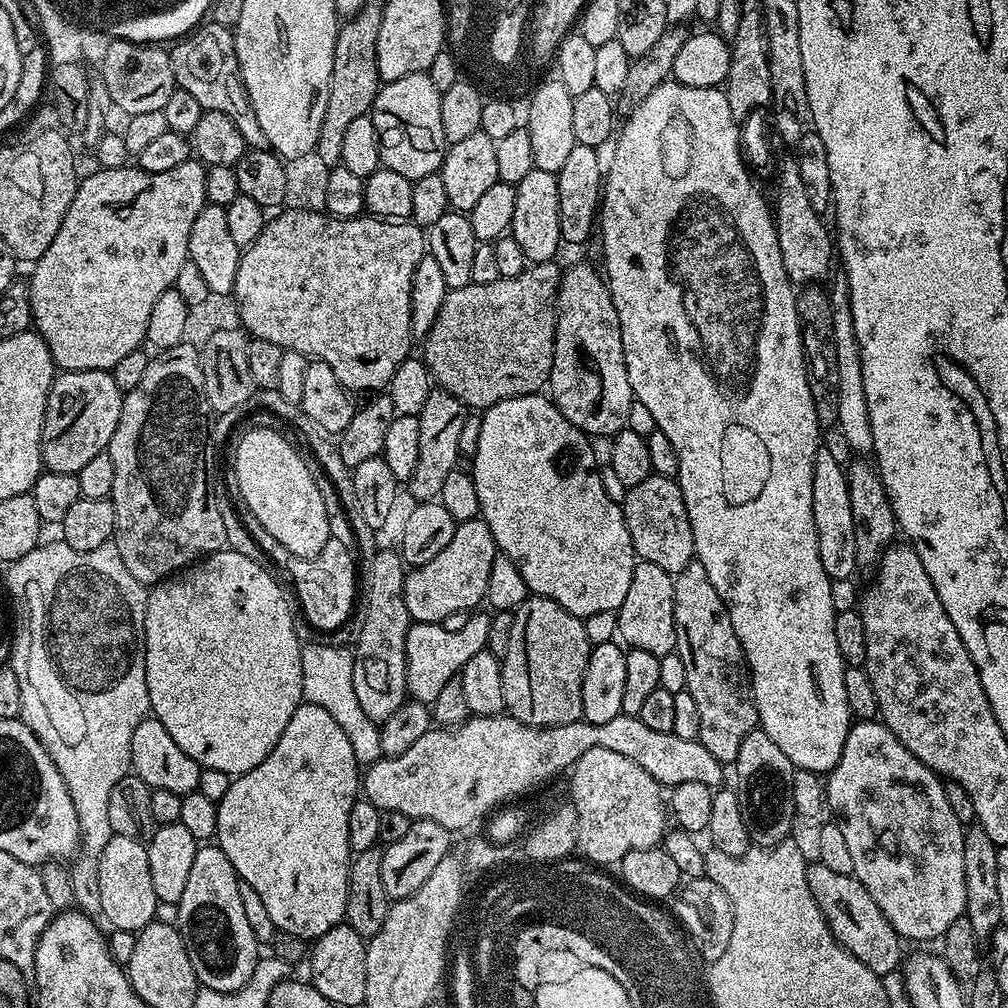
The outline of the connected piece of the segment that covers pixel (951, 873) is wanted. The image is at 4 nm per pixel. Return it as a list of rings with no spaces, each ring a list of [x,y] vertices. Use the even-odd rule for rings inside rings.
[[[861,720],[849,727],[846,746],[842,746],[842,758],[838,758],[838,762],[826,776],[826,804],[830,812],[837,816],[833,817],[838,821],[849,846],[854,861],[852,875],[858,878],[858,882],[862,882],[862,886],[866,886],[866,890],[870,890],[870,898],[874,898],[874,902],[878,902],[878,910],[882,910],[882,914],[886,914],[886,922],[890,922],[890,926],[894,926],[894,930],[901,938],[905,941],[939,941],[946,934],[946,930],[950,930],[951,924],[959,916],[965,915],[966,862],[962,862],[965,825],[958,822],[958,817],[954,814],[953,808],[950,807],[949,800],[946,799],[944,780],[936,773],[931,772],[925,764],[918,762],[918,758],[914,758],[914,754],[910,754],[910,750],[906,750],[906,746],[902,746],[902,742],[898,742],[898,738],[894,738],[894,734],[883,722]]]

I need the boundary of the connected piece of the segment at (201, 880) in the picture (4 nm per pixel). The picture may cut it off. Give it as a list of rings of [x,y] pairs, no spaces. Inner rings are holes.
[[[208,842],[197,847],[186,891],[175,905],[174,920],[184,939],[186,954],[190,954],[190,966],[194,966],[197,981],[210,990],[233,992],[246,986],[250,974],[254,974],[258,941],[242,907],[241,883],[234,866],[230,866],[230,858],[215,843]]]

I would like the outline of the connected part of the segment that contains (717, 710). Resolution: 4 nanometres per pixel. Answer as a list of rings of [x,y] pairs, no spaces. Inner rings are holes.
[[[694,558],[682,571],[675,573],[672,585],[676,652],[686,666],[686,691],[694,698],[702,717],[699,742],[714,754],[719,764],[735,765],[742,738],[757,731],[760,722],[752,701],[752,685],[746,682],[746,661],[738,634],[734,634],[730,614],[700,560]]]

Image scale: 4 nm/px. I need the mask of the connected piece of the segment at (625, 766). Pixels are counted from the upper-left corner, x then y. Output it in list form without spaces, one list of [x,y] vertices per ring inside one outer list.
[[[586,750],[570,769],[572,797],[570,803],[578,818],[579,851],[585,861],[596,866],[619,865],[630,850],[657,847],[666,831],[666,792],[661,784],[638,762],[630,762],[614,750]]]

